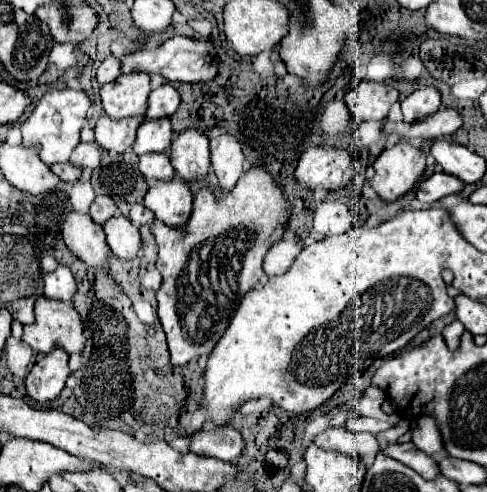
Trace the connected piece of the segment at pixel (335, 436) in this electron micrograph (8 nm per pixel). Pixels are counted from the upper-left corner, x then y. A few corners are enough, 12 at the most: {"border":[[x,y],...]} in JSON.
{"border":[[328,427],[316,435],[322,449],[348,453],[356,459],[380,451],[372,433]]}

